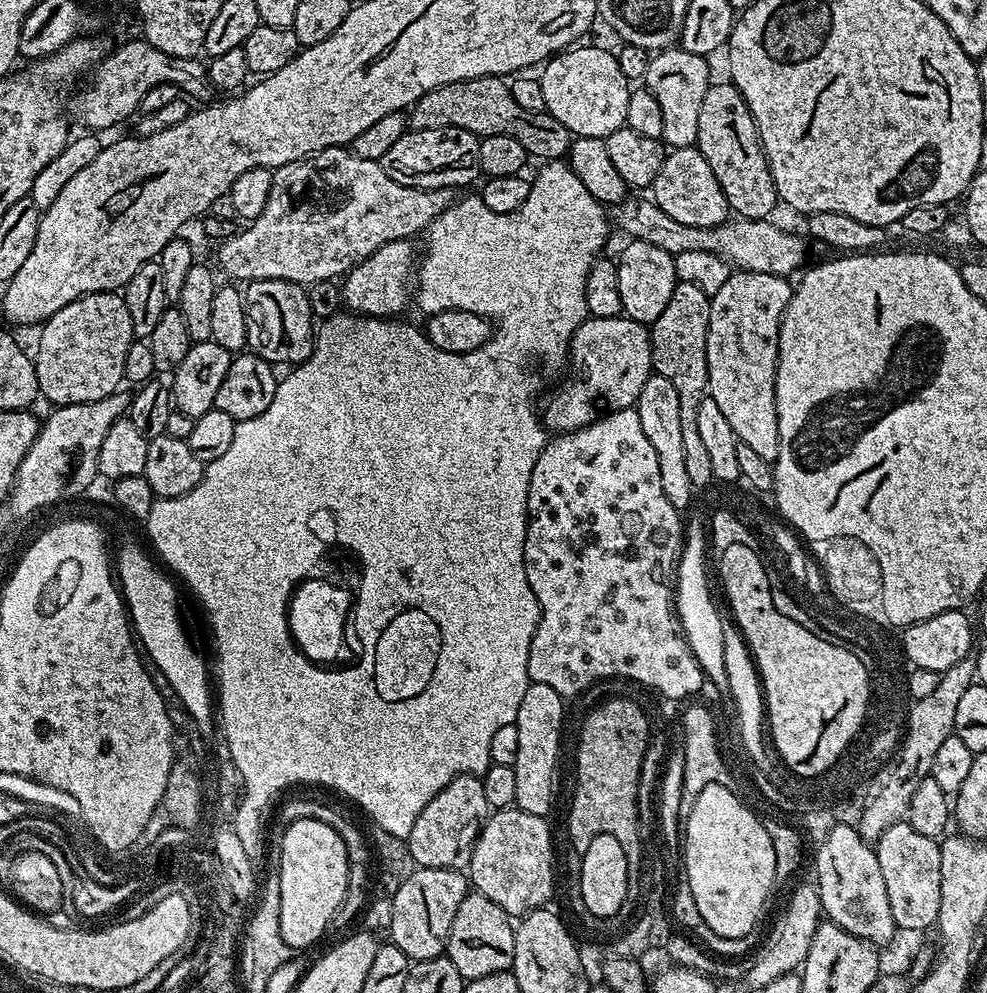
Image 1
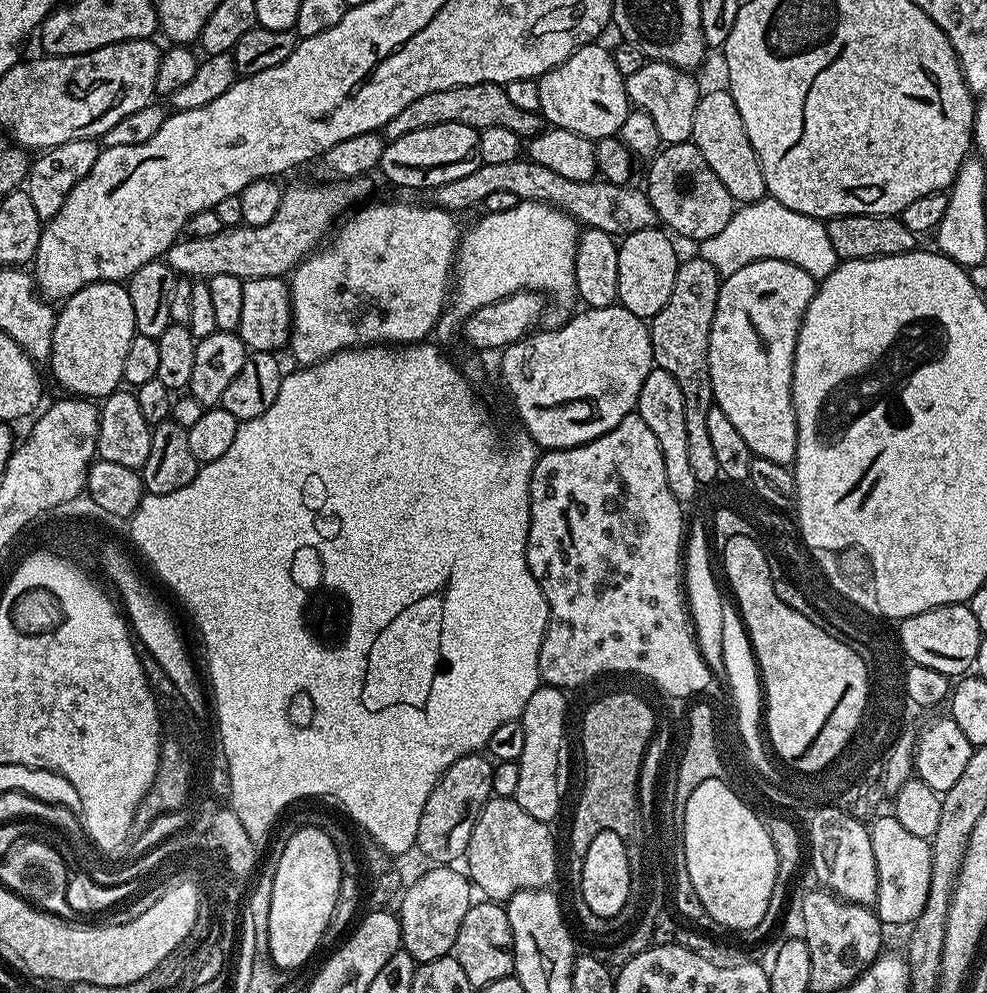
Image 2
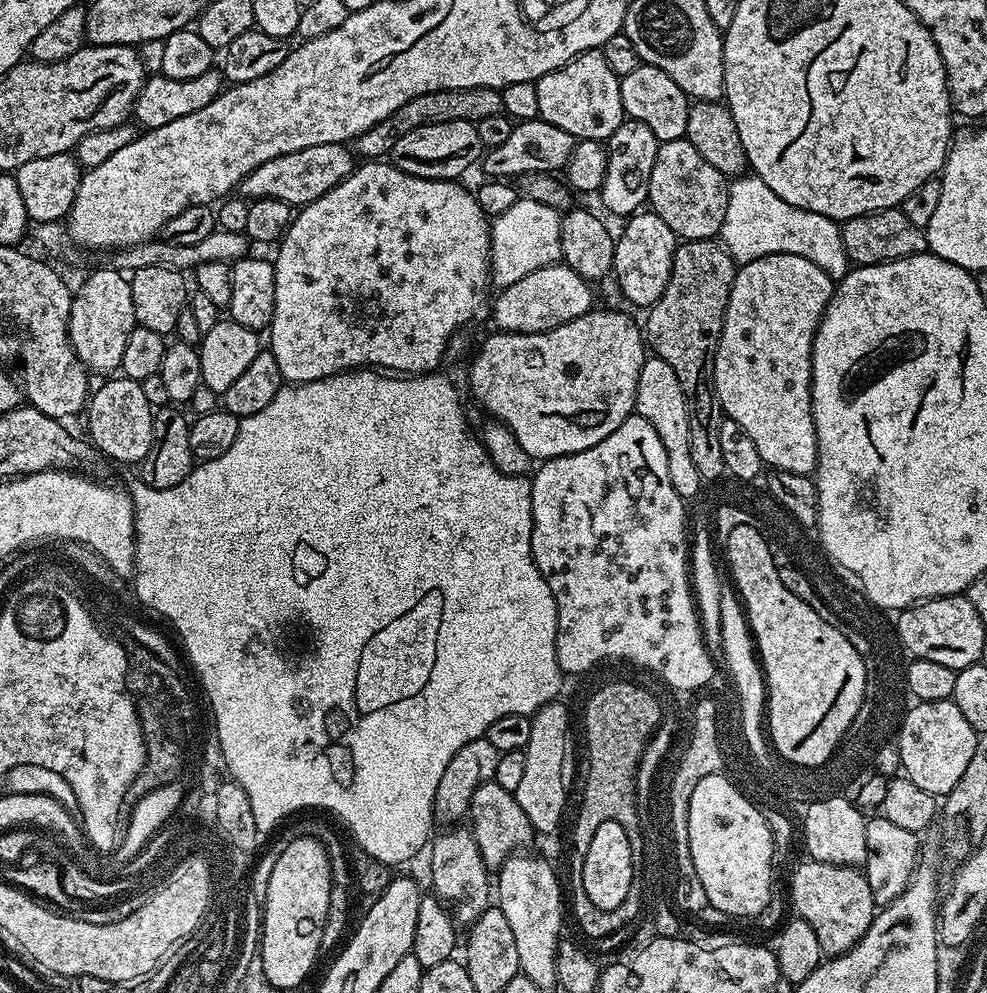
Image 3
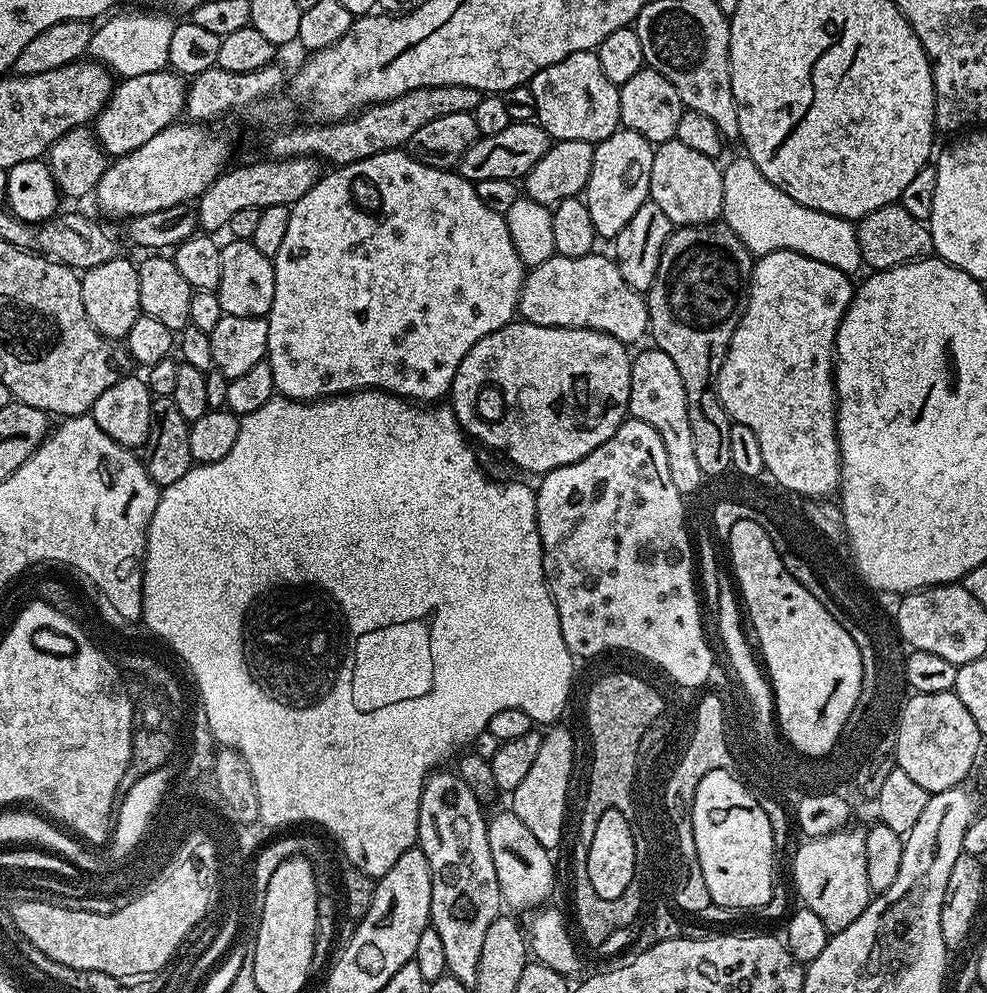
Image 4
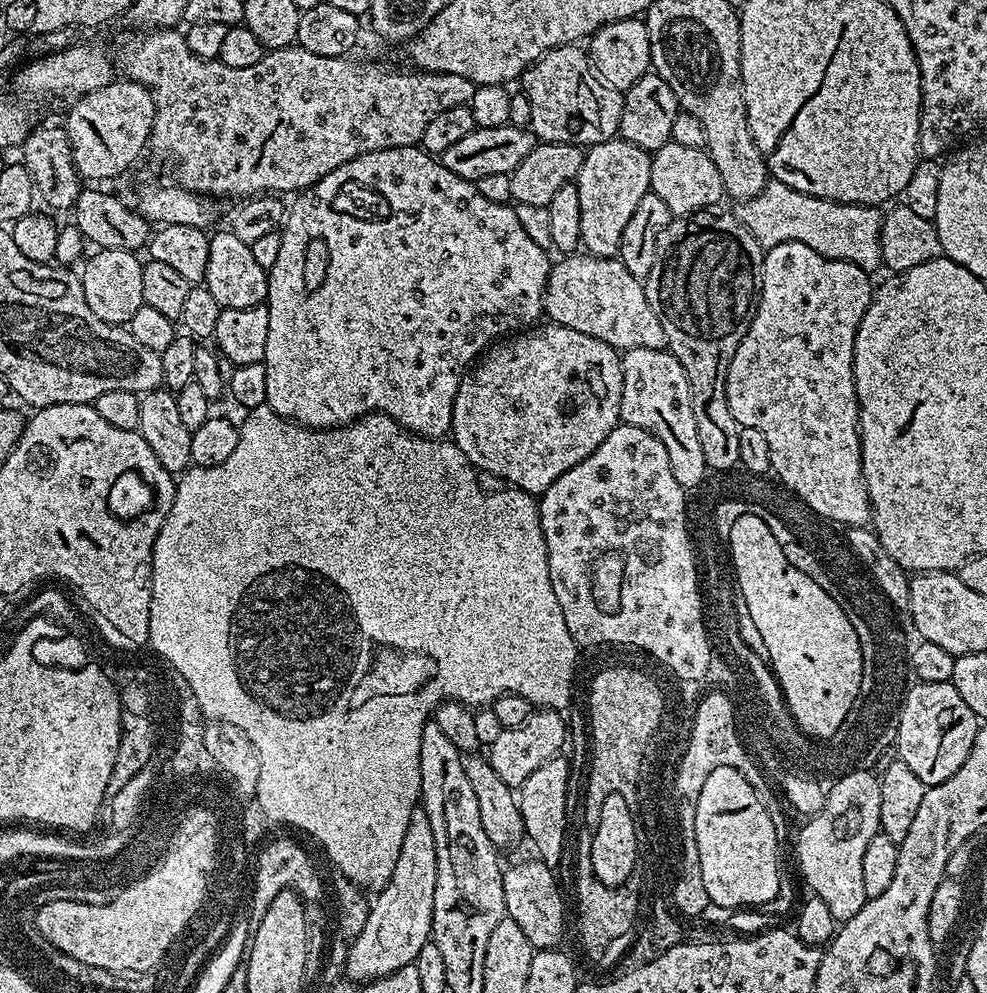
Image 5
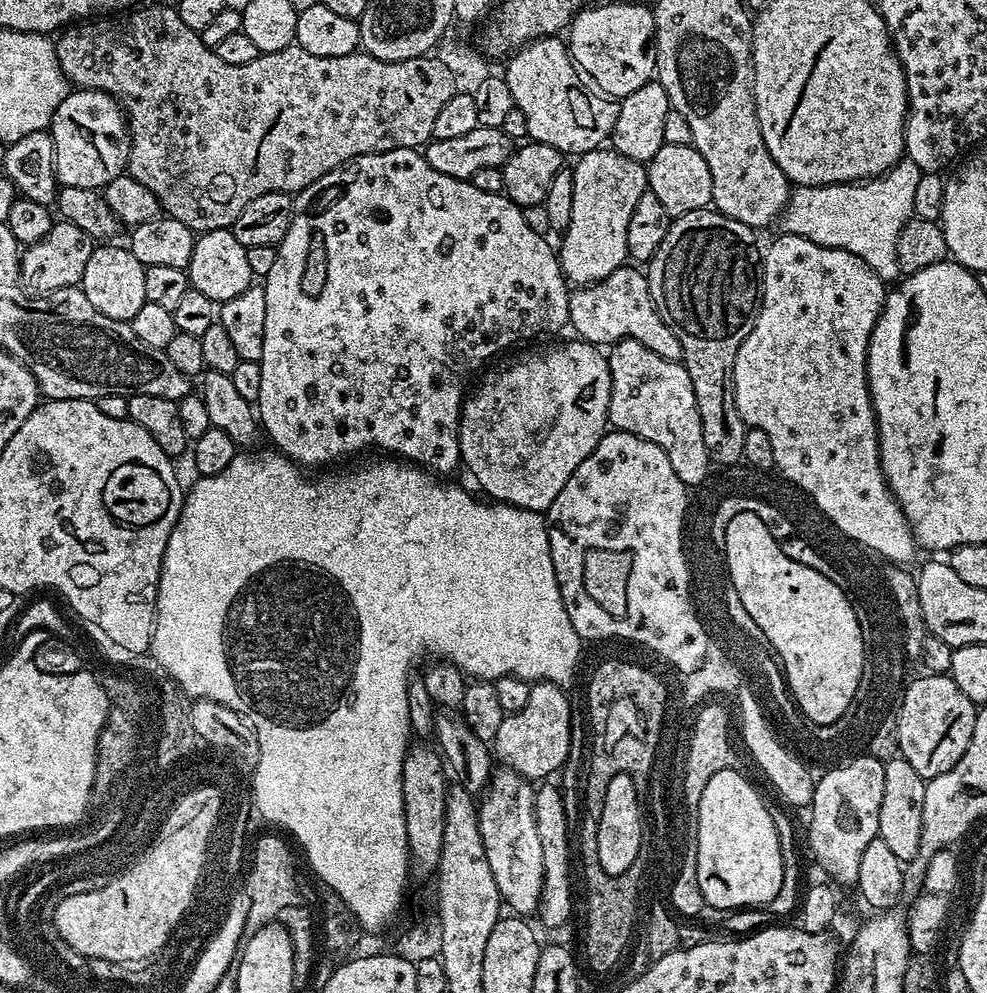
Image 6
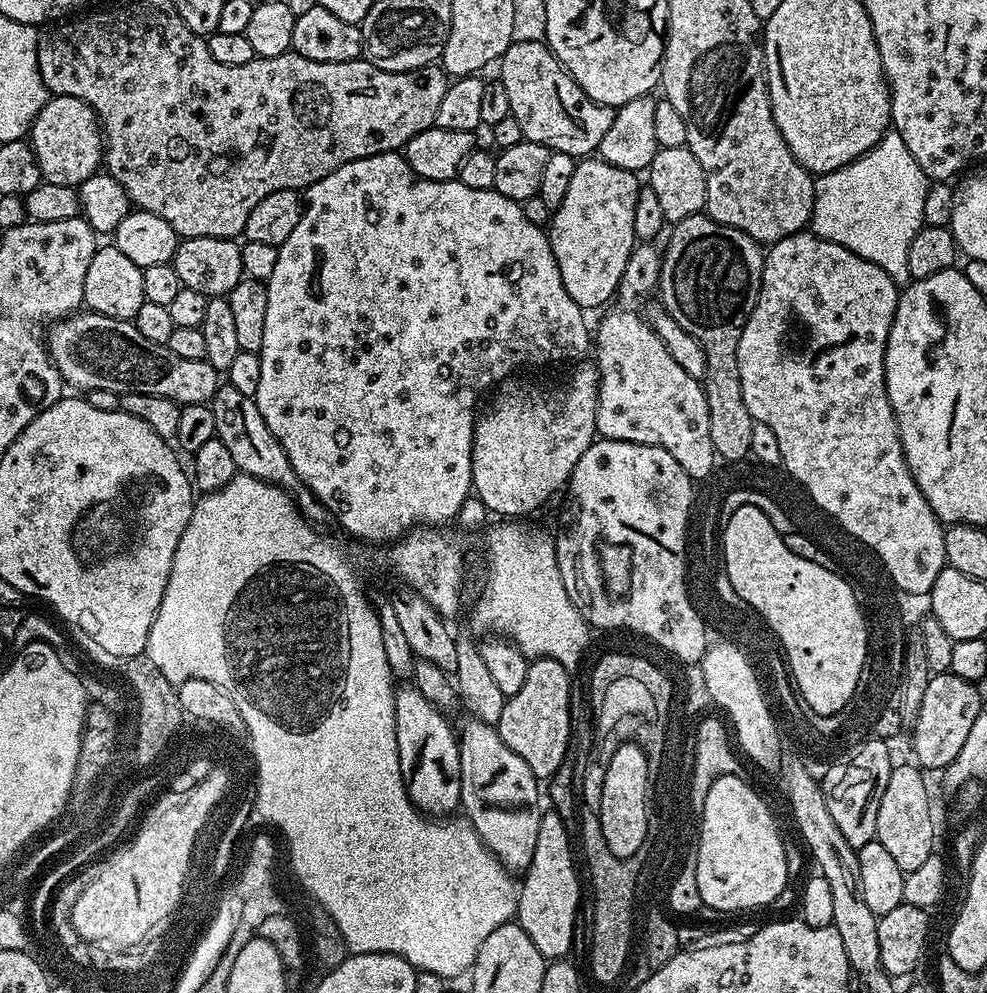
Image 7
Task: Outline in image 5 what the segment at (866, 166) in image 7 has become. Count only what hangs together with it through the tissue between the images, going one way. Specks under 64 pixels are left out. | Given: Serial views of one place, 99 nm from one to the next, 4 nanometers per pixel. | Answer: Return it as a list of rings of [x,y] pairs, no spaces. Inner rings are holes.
[[[769,179],[764,189],[749,200],[737,203],[734,215],[741,224],[750,230],[750,234],[760,243],[761,248],[767,250],[778,246],[782,242],[802,242],[810,246],[810,250],[818,250],[826,258],[845,260],[858,265],[864,272],[875,273],[875,268],[881,267],[880,259],[880,222],[882,212],[879,207],[870,204],[839,204],[833,200],[814,198],[810,194],[802,194],[782,182]]]

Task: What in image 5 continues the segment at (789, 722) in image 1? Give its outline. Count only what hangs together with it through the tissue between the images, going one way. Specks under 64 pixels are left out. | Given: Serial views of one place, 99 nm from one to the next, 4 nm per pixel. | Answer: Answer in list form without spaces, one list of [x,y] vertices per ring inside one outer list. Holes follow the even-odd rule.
[[[745,518],[740,520],[736,528],[732,528],[732,549],[734,549],[734,566],[740,568],[740,582],[745,595],[748,595],[748,608],[751,616],[756,616],[759,632],[764,632],[767,648],[772,648],[774,670],[779,670],[782,690],[788,695],[791,712],[796,712],[800,727],[805,737],[812,737],[816,732],[820,736],[832,732],[840,720],[844,720],[844,712],[848,712],[848,704],[852,704],[852,696],[856,696],[856,680],[860,680],[860,651],[858,634],[854,634],[854,626],[850,626],[850,618],[846,618],[842,606],[806,574],[799,563],[788,565],[788,560],[780,556],[780,548],[776,548],[776,540],[768,536],[768,528],[760,524],[760,520]]]

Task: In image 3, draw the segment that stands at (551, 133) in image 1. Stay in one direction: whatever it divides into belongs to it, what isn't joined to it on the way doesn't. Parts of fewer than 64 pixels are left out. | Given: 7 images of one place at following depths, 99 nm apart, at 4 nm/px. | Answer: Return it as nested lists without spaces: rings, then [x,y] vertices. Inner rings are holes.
[[[451,88],[438,90],[430,94],[422,94],[418,98],[410,98],[394,114],[390,114],[382,122],[370,126],[361,136],[356,137],[354,148],[357,153],[369,161],[376,162],[391,153],[394,142],[402,138],[402,134],[410,134],[410,130],[418,130],[418,126],[430,126],[434,122],[454,122],[455,120],[471,120],[498,116],[504,112],[502,98],[494,88]]]

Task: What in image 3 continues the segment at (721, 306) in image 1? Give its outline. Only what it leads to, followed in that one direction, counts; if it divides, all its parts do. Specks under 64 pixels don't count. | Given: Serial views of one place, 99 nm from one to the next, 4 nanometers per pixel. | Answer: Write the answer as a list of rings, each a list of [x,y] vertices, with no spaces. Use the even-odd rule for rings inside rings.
[[[783,252],[782,254],[770,254],[757,260],[752,260],[748,264],[737,267],[734,286],[730,292],[726,314],[724,315],[724,325],[722,334],[718,342],[718,350],[714,358],[714,370],[712,371],[712,386],[718,407],[727,419],[738,422],[746,434],[750,434],[750,439],[754,441],[754,446],[758,446],[758,454],[761,461],[769,469],[781,472],[793,472],[796,475],[807,476],[816,471],[816,431],[814,430],[814,418],[812,417],[812,343],[816,337],[816,331],[820,325],[820,319],[824,313],[824,305],[830,302],[834,291],[834,282],[810,258],[802,258],[798,254]]]

